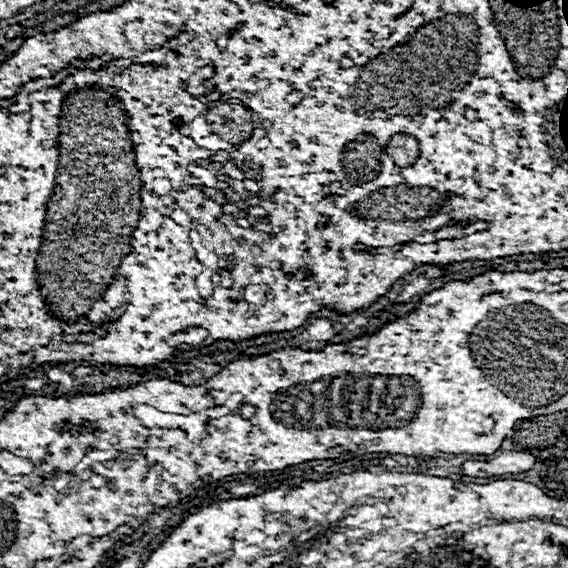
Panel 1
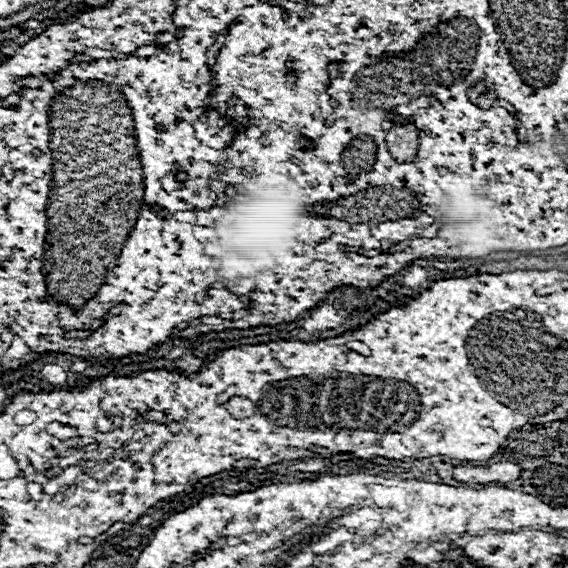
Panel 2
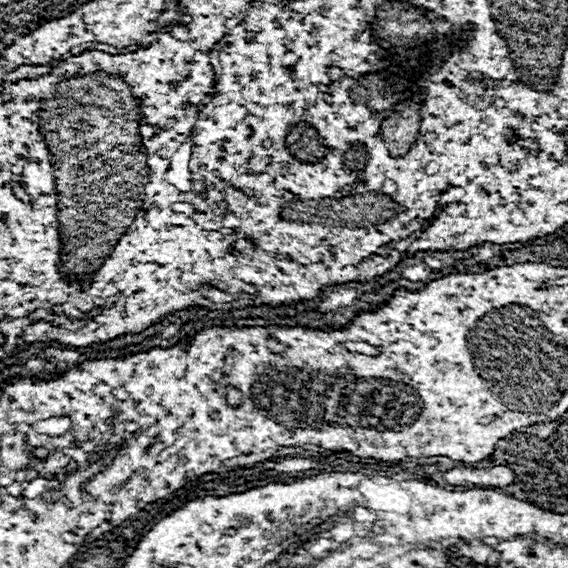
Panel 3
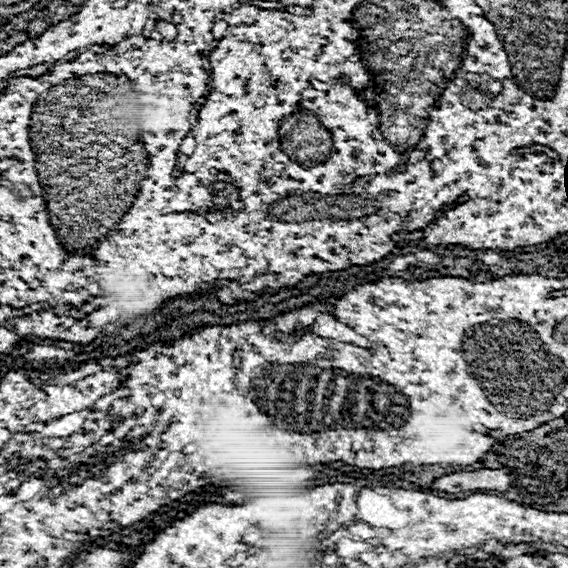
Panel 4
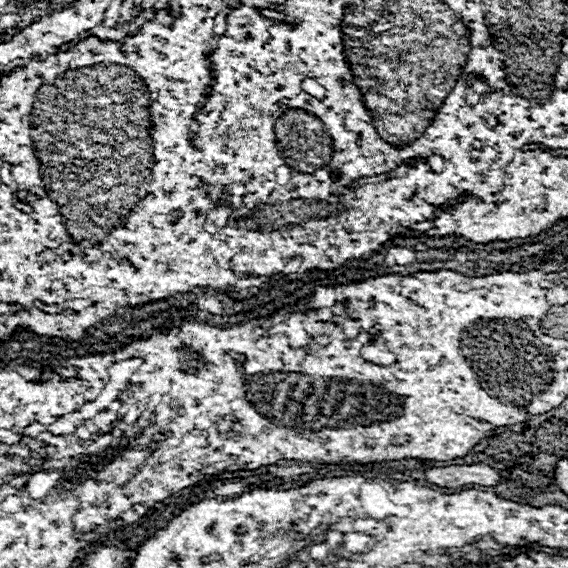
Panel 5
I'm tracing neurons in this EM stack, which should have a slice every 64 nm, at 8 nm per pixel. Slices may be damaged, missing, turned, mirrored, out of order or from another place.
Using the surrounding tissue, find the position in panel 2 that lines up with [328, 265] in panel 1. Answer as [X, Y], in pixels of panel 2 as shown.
[330, 266]

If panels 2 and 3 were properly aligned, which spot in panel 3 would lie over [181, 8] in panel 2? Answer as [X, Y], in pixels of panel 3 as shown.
[184, 8]

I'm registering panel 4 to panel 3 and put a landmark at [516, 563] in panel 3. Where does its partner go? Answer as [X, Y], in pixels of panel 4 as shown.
[520, 564]

